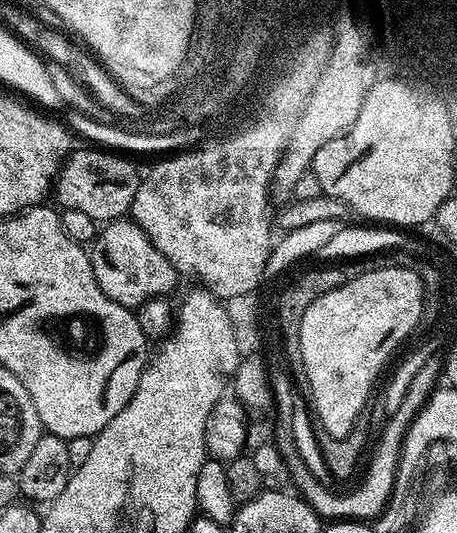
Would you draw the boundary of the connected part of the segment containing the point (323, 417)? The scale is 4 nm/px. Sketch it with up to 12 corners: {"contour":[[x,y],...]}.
{"contour":[[411,266],[361,271],[300,319],[302,376],[336,440],[421,322]]}

